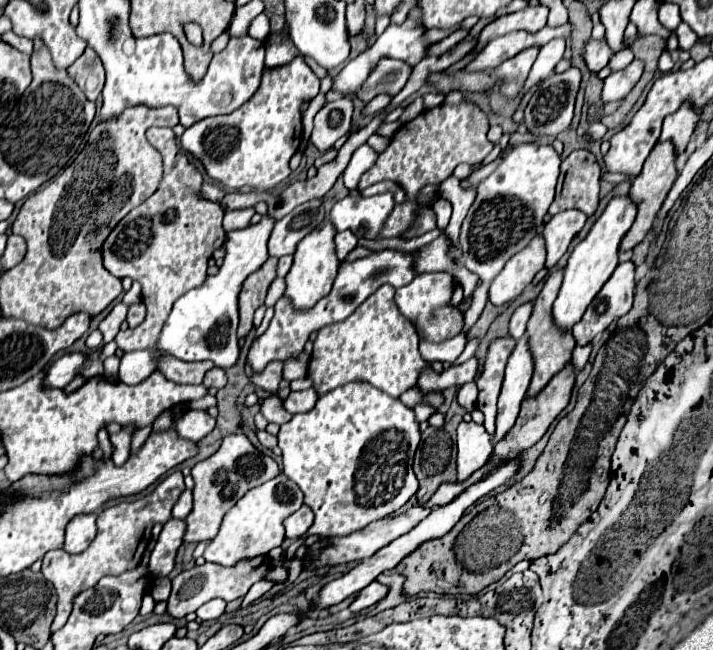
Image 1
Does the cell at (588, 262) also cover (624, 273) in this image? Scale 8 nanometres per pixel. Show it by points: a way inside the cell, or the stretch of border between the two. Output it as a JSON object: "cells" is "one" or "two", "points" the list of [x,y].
{"cells":"two","points":[[572,331],[573,326],[581,320],[589,304],[595,299],[595,296],[605,285],[605,282],[609,280],[615,268],[620,264]]}

